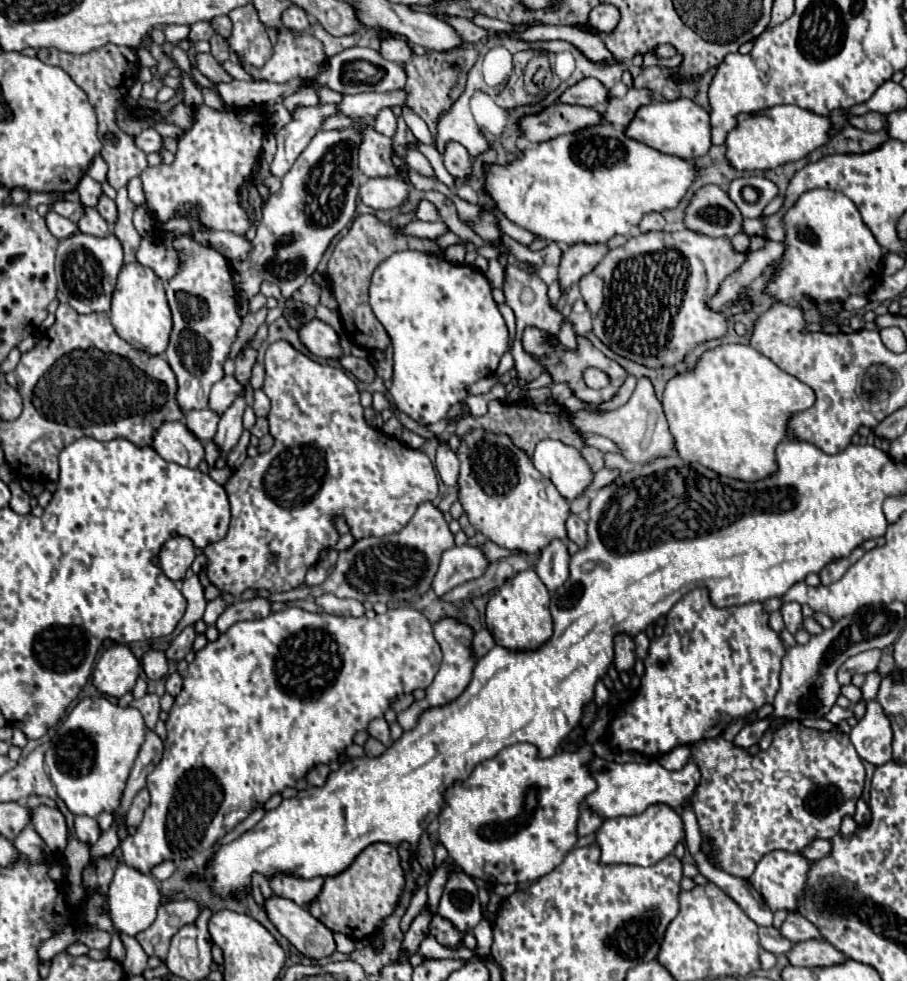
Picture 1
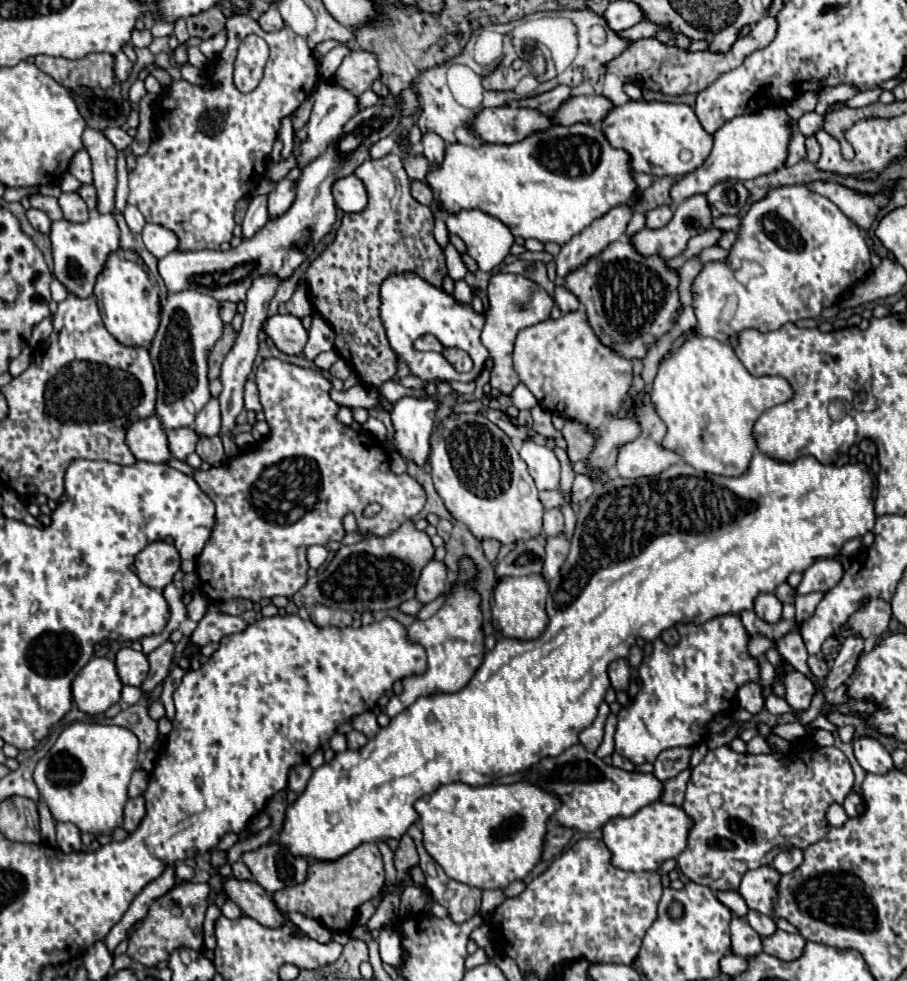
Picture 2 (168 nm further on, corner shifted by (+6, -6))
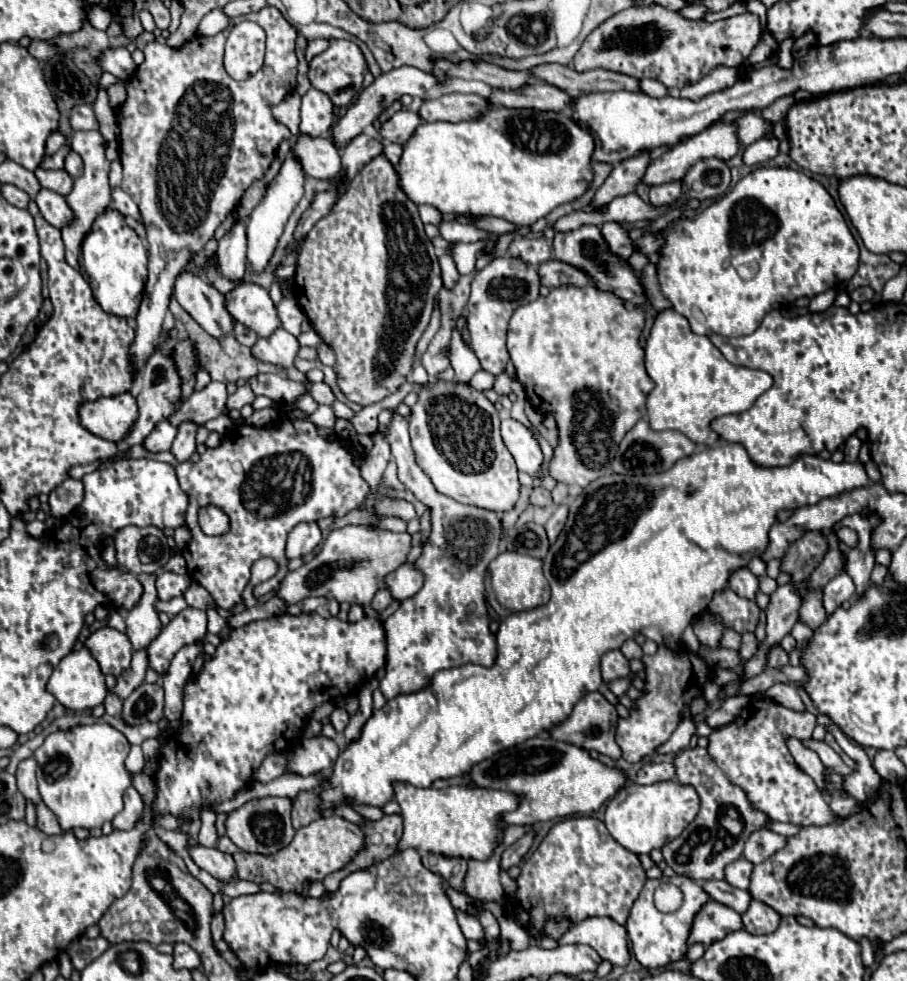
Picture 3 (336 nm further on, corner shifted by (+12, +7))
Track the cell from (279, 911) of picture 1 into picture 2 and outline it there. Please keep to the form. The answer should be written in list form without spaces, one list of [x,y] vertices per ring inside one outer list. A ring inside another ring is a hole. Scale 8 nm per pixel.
[[[232,878],[224,882],[224,892],[242,908],[246,916],[254,918],[266,928],[282,928],[284,924],[290,924],[290,918],[278,910],[272,896],[256,882],[240,882]]]

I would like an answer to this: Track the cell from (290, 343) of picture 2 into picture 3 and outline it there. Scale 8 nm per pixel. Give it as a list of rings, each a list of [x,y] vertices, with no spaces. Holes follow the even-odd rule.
[[[240,283],[226,293],[226,311],[234,321],[256,331],[260,337],[268,337],[280,327],[276,307],[266,289],[256,283]]]

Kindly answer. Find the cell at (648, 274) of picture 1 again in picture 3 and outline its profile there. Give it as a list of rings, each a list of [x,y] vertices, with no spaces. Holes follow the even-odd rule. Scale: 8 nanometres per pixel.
[[[582,225],[580,229],[574,229],[574,231],[556,233],[554,235],[554,259],[570,263],[570,265],[586,271],[594,279],[598,289],[612,291],[632,305],[640,305],[640,307],[648,305],[648,299],[644,295],[644,287],[642,287],[638,275],[624,261],[618,261],[618,257],[614,257],[606,249],[606,243],[602,241],[602,233],[596,225]]]

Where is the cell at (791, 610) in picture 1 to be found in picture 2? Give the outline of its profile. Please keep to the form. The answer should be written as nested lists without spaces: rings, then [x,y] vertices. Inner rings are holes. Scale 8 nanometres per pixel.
[[[760,594],[756,598],[756,614],[768,624],[776,624],[782,620],[782,604],[774,594]]]

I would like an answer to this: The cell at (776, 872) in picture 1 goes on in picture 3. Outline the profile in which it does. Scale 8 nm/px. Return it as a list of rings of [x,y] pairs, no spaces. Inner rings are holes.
[[[734,861],[730,865],[726,865],[724,869],[724,879],[732,885],[732,887],[738,887],[738,889],[748,889],[750,885],[750,873],[752,873],[752,865],[750,861]]]

